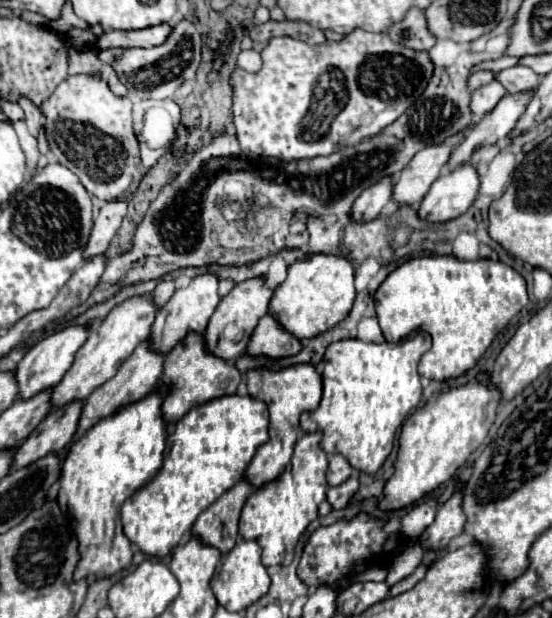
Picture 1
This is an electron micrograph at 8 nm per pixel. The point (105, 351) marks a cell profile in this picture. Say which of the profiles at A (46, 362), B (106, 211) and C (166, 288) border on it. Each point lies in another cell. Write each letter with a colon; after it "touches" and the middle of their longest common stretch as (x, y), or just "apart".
A: touches (72, 361)
B: apart
C: touches (152, 302)

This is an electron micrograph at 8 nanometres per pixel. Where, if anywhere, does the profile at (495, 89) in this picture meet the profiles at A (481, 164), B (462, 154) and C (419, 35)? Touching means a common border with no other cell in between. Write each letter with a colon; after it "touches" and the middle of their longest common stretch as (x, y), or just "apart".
A: apart
B: touches (494, 107)
C: apart

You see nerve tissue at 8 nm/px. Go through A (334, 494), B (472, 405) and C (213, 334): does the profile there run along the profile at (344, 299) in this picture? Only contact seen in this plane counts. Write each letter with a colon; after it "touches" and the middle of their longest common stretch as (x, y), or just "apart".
A: apart
B: apart
C: touches (269, 301)

